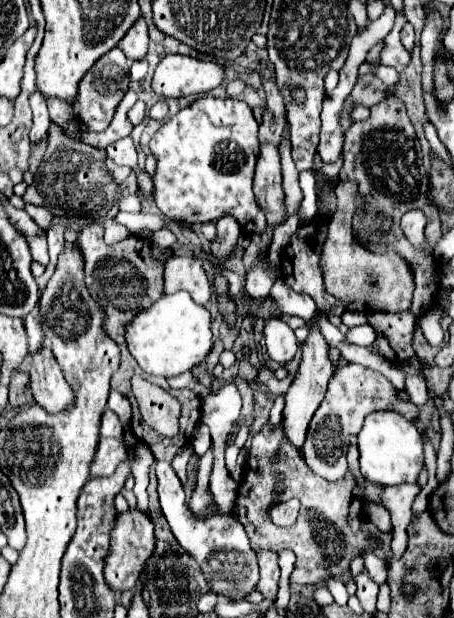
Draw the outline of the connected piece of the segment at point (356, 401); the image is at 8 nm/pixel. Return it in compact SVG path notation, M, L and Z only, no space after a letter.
M347 364L337 370L337 376L331 378L329 390L325 394L325 400L317 408L307 440L303 446L303 458L305 464L319 476L323 476L329 482L337 482L347 474L347 446L349 436L359 434L363 426L363 418L377 410L395 410L407 420L419 420L419 408L413 402L403 402L397 398L395 386L381 376L379 372L373 372L369 368L363 368L361 364Z

